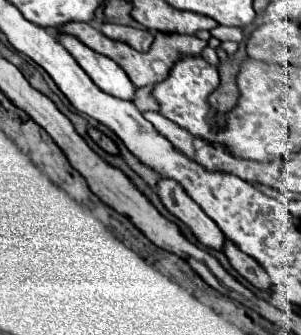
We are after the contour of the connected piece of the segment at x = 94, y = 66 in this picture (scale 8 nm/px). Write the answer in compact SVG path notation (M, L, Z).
M55 31L55 39L75 57L75 61L81 65L83 71L87 71L87 75L99 89L103 89L105 93L109 93L113 97L121 97L127 101L133 99L135 87L129 81L129 77L125 75L125 71L115 61L85 47L79 39L75 39L69 33Z

